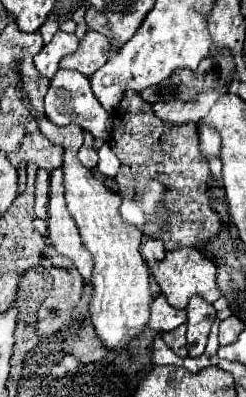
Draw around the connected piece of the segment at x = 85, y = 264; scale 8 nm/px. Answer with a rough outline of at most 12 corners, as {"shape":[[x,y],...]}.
{"shape":[[63,170],[51,172],[49,234],[53,248],[91,278],[93,258],[65,208]]}

